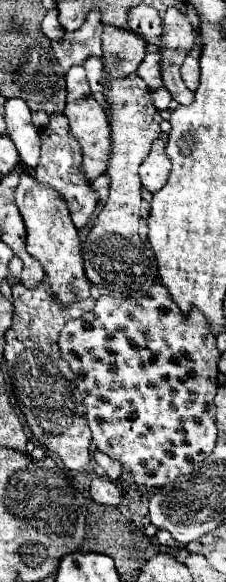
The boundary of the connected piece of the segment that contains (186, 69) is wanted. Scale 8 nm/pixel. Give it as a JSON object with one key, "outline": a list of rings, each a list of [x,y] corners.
{"outline":[[[197,44],[189,52],[189,56],[185,58],[185,62],[181,66],[181,76],[183,76],[189,90],[195,90],[199,84],[199,50],[201,50],[201,44]]]}

